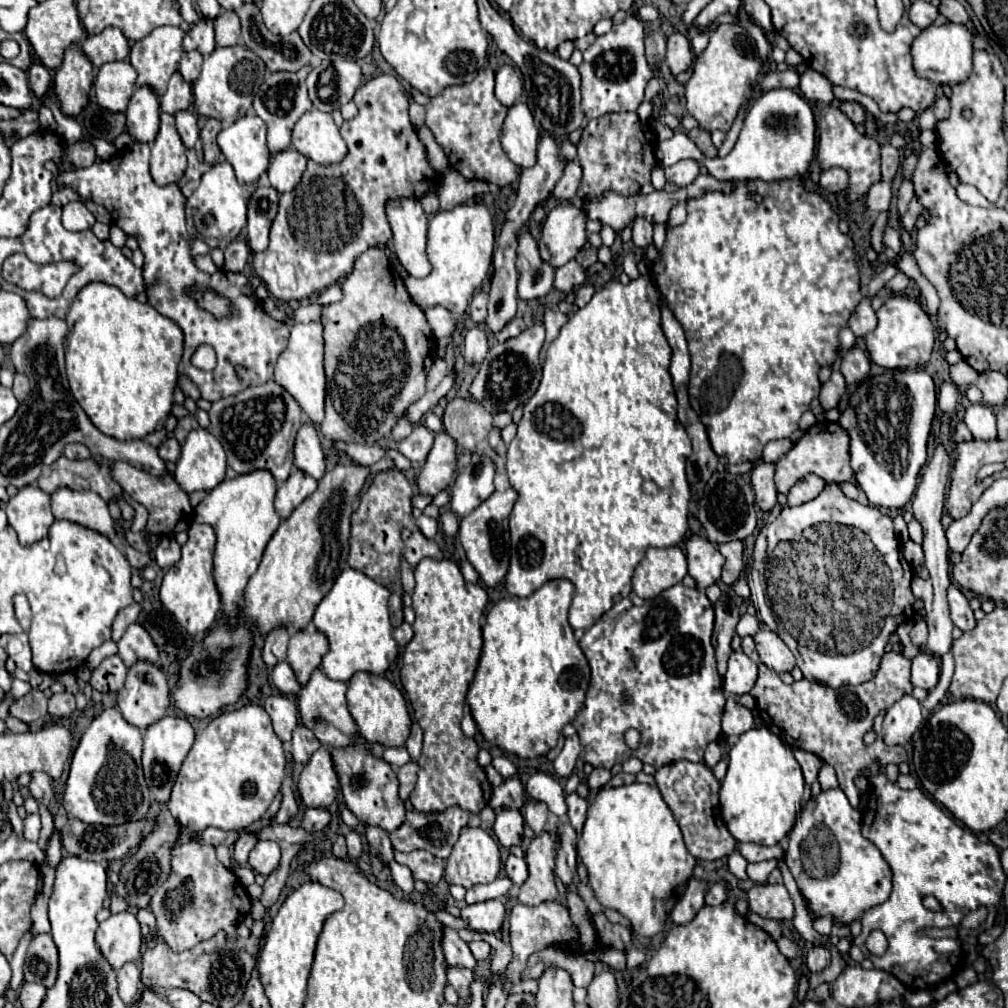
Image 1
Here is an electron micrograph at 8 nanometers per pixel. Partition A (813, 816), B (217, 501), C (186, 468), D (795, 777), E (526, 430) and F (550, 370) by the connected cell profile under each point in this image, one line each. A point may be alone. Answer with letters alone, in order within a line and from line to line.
A
B
C
D
E F

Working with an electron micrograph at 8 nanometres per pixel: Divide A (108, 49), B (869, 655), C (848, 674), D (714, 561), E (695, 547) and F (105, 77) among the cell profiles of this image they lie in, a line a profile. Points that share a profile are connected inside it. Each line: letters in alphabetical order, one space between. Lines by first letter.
A
B C
D E
F

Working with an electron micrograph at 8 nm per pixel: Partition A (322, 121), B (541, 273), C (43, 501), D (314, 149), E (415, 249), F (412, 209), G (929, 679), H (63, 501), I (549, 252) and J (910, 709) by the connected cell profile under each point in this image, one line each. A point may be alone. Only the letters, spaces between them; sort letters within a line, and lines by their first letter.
A D
B
C
E F
G
H
I
J

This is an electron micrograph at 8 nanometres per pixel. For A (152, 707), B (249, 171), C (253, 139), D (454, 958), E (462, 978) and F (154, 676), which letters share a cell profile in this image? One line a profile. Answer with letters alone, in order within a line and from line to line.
A F
B C
D
E

